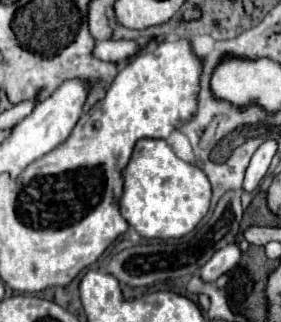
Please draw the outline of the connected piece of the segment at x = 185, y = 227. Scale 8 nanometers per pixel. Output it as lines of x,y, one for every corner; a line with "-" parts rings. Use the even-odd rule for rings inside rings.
144,138
136,142
132,158
124,170
120,212
142,238
168,240
186,236
208,214
210,196
212,188
206,174
198,166
180,160
166,140

